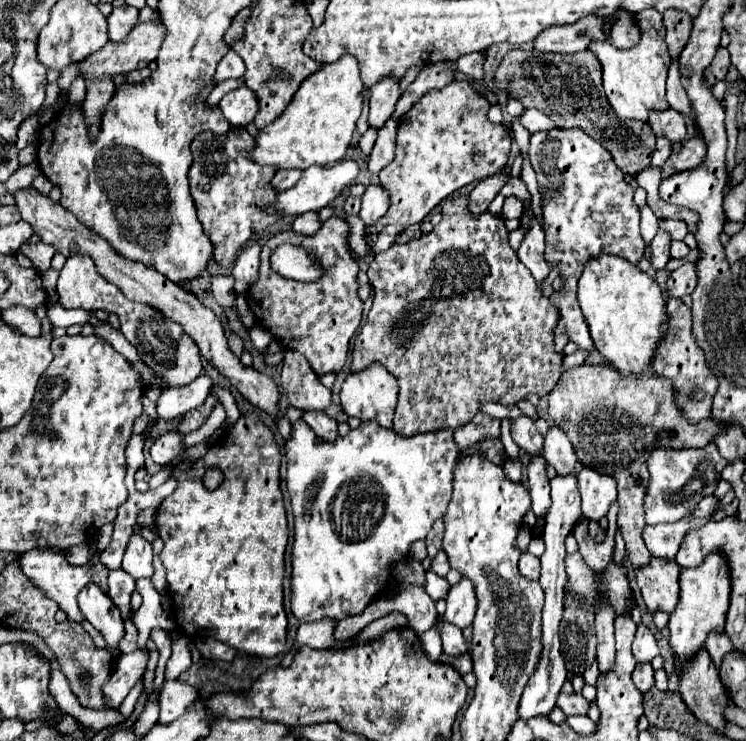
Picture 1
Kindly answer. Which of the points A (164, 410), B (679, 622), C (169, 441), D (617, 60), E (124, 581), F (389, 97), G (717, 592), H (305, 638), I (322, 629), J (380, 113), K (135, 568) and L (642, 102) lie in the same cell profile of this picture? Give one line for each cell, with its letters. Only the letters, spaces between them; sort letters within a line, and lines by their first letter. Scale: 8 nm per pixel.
A
B G
C
D L
E
F J
H I
K

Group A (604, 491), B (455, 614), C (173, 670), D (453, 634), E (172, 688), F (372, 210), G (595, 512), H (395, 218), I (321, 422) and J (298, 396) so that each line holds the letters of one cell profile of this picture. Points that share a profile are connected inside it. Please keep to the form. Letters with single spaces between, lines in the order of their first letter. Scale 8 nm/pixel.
A G
B
C
D
E
F
H
I
J

